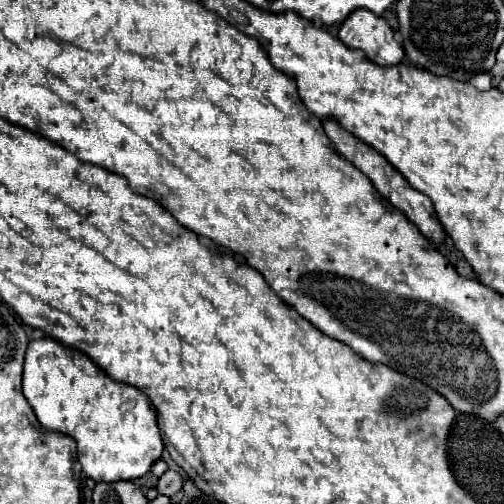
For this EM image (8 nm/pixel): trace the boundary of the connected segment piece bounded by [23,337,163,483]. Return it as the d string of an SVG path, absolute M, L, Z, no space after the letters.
M51 337L29 341L23 395L43 429L65 433L77 441L77 457L83 473L97 483L139 479L163 453L157 413L151 401L139 389L115 383L85 355L65 349Z

